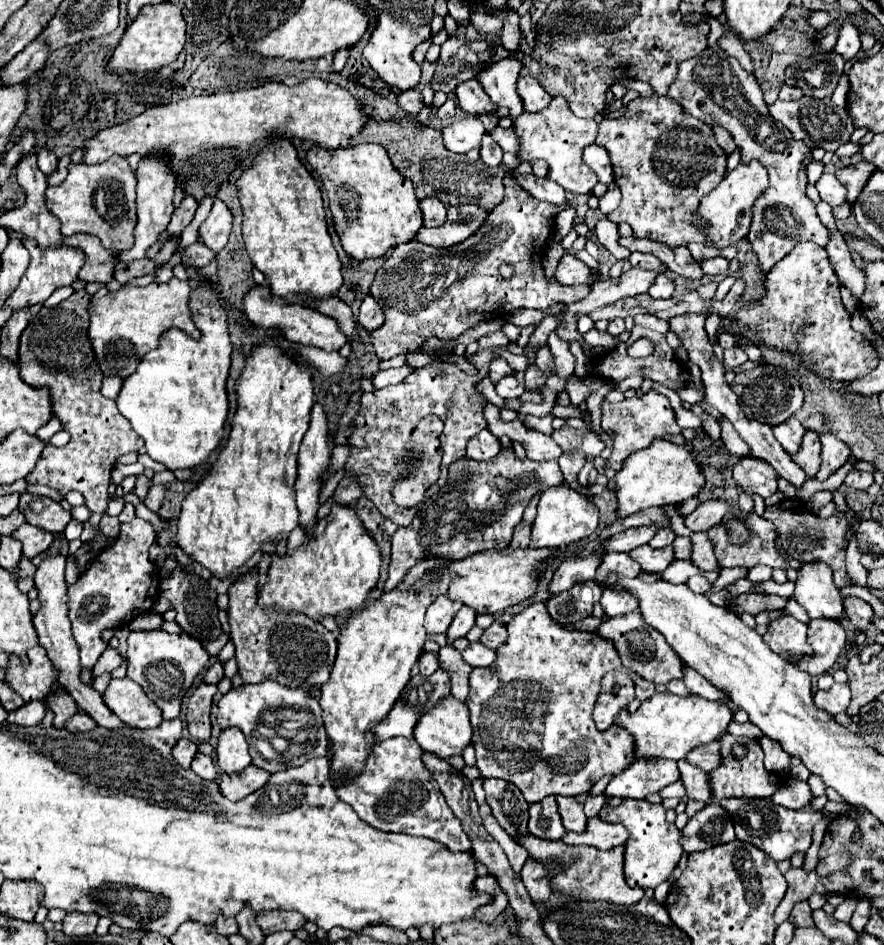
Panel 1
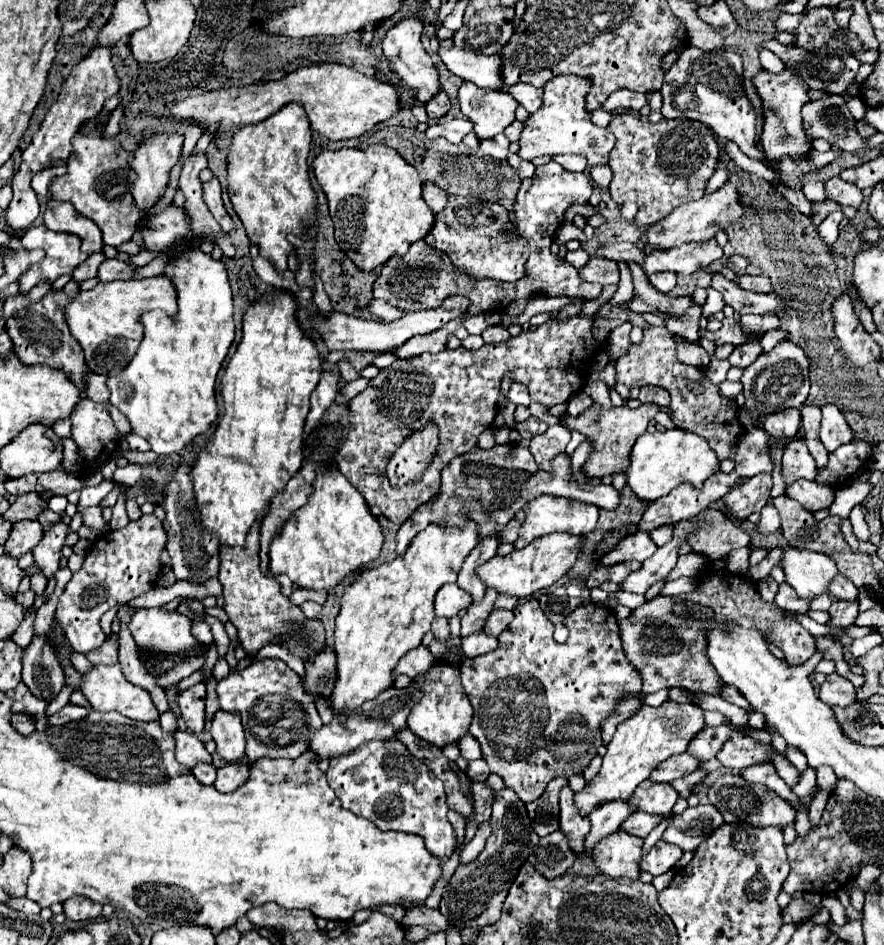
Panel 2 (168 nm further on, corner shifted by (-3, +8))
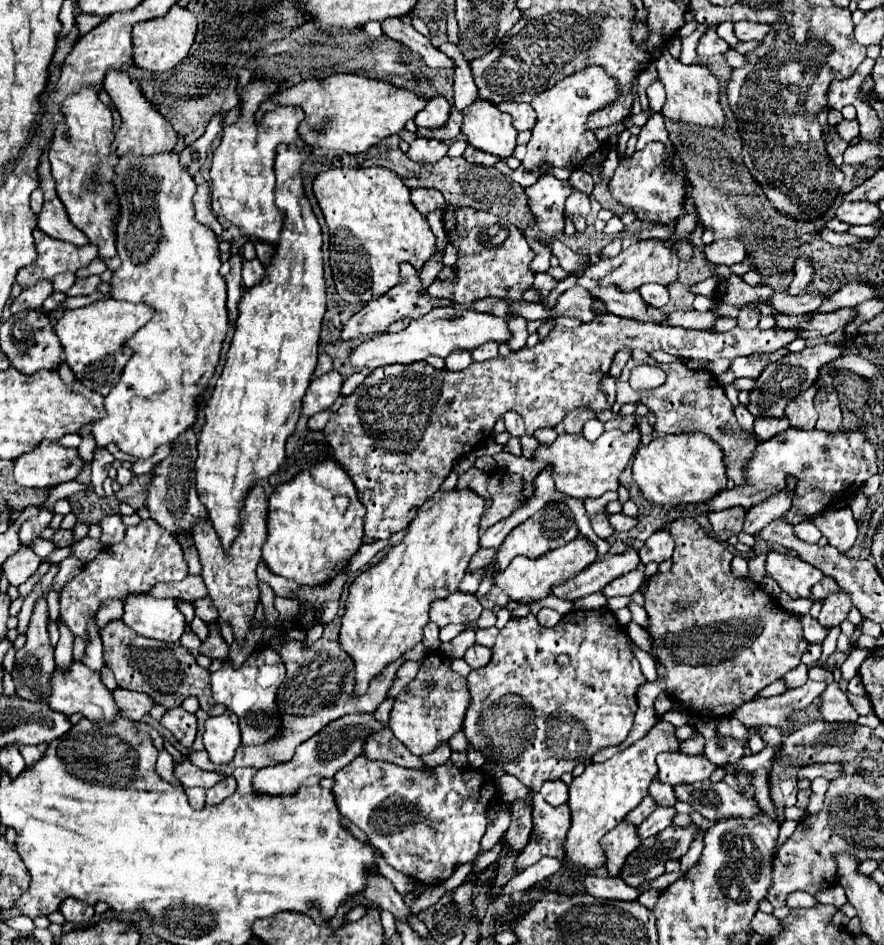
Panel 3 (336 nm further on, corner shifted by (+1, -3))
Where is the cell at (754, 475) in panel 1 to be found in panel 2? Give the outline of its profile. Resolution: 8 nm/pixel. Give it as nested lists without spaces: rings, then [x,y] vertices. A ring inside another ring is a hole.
[[[758,474],[750,480],[744,480],[738,488],[728,492],[722,500],[726,504],[726,514],[734,520],[744,520],[754,512],[760,512],[772,490],[772,476],[770,474]]]

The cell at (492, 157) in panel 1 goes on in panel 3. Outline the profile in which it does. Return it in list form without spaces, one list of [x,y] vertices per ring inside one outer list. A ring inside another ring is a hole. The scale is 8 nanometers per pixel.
[[[468,145],[468,149],[464,151],[464,159],[470,161],[470,163],[476,163],[476,165],[490,165],[490,167],[494,167],[498,161],[502,161],[502,157],[484,153],[484,151],[474,149],[474,147],[470,147],[470,145]]]

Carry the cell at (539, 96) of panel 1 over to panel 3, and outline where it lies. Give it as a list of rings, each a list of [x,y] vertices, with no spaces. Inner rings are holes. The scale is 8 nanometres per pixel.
[[[504,101],[498,105],[500,111],[506,111],[514,117],[514,127],[518,131],[528,131],[534,127],[536,123],[536,111],[530,103],[512,103],[512,101]]]

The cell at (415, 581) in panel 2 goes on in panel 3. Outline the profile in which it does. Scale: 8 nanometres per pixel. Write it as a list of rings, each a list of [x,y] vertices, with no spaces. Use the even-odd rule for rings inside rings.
[[[438,491],[420,507],[402,543],[394,545],[378,565],[360,573],[350,583],[338,641],[356,667],[356,697],[366,693],[370,681],[380,675],[388,663],[400,659],[422,641],[424,627],[430,621],[430,603],[458,589],[472,555],[480,549],[478,525],[482,511],[484,499],[474,491]]]

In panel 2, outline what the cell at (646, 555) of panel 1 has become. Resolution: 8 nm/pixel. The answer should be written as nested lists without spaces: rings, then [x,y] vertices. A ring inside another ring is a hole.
[[[632,532],[628,534],[624,540],[620,540],[616,544],[616,548],[608,550],[602,558],[600,564],[602,566],[612,566],[612,564],[620,564],[620,562],[628,562],[628,560],[636,560],[636,562],[644,562],[646,558],[650,558],[656,552],[656,544],[648,538],[648,532]]]

